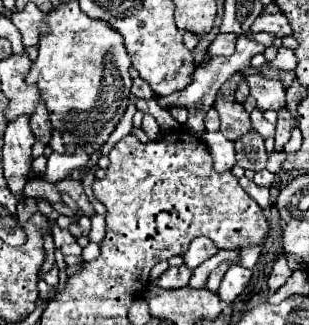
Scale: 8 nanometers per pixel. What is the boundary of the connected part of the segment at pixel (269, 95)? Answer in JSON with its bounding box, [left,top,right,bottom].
[245,75,285,111]

